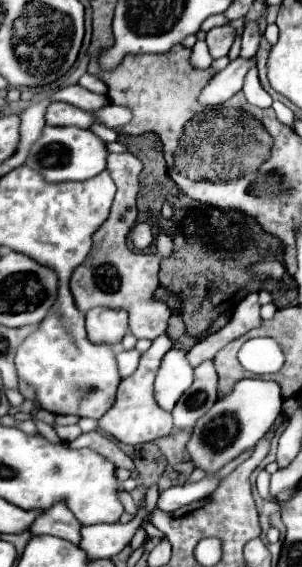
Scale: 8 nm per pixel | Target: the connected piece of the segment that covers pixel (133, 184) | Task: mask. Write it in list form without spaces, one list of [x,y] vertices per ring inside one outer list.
[[[109,155],[107,157],[107,171],[111,179],[115,179],[117,195],[111,207],[107,221],[93,233],[93,249],[87,259],[75,269],[71,277],[71,293],[75,297],[75,305],[87,313],[93,307],[113,307],[125,309],[129,313],[129,331],[137,339],[157,339],[167,329],[167,319],[171,315],[169,307],[161,301],[153,301],[153,293],[159,287],[157,271],[161,257],[159,255],[145,255],[133,253],[127,247],[127,233],[137,219],[135,197],[139,191],[139,171],[141,161],[135,155]]]

